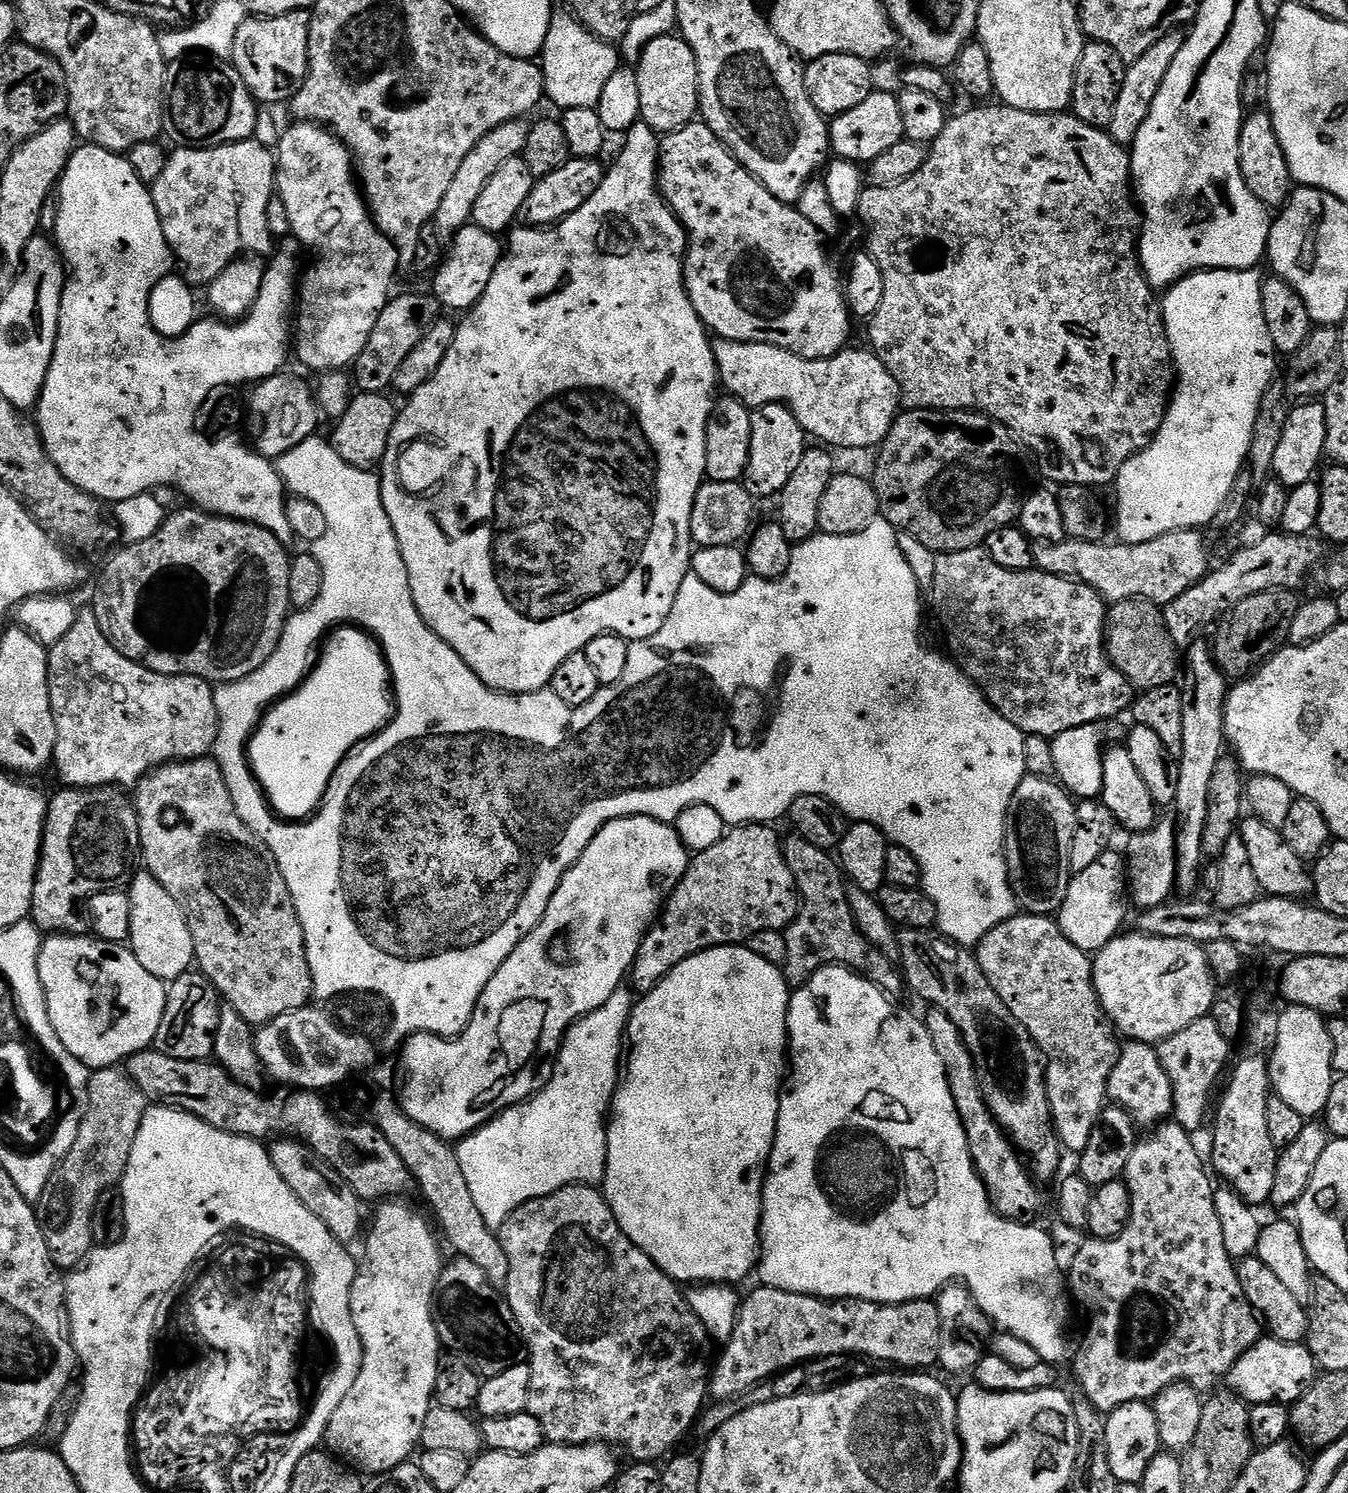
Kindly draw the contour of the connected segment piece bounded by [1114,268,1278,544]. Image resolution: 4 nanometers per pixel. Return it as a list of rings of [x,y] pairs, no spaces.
[[[1217,268],[1215,270],[1209,270],[1207,272],[1194,272],[1190,276],[1184,277],[1184,279],[1173,284],[1171,288],[1167,289],[1162,296],[1162,311],[1164,313],[1164,329],[1166,330],[1166,338],[1168,339],[1168,345],[1172,351],[1172,362],[1174,365],[1174,391],[1171,400],[1168,402],[1168,412],[1164,416],[1164,421],[1160,429],[1156,431],[1156,436],[1152,440],[1151,444],[1140,453],[1139,456],[1132,456],[1126,461],[1120,468],[1119,474],[1117,474],[1114,481],[1114,489],[1116,488],[1116,532],[1121,541],[1126,544],[1137,544],[1138,542],[1150,542],[1154,538],[1158,538],[1162,534],[1170,534],[1171,532],[1177,532],[1178,530],[1186,530],[1191,528],[1193,530],[1203,529],[1203,524],[1211,525],[1216,519],[1218,510],[1222,506],[1222,502],[1226,502],[1226,494],[1230,494],[1230,490],[1234,484],[1236,476],[1238,476],[1241,469],[1245,467],[1248,458],[1248,447],[1250,446],[1250,438],[1254,434],[1254,418],[1258,416],[1258,410],[1260,409],[1260,403],[1262,398],[1266,394],[1266,390],[1271,384],[1274,383],[1274,377],[1272,376],[1276,372],[1276,360],[1278,361],[1278,353],[1274,350],[1274,346],[1271,344],[1269,331],[1266,330],[1266,321],[1262,314],[1262,294],[1260,293],[1260,285],[1262,283],[1262,276],[1259,276],[1259,271],[1256,268],[1244,268],[1240,272],[1238,270],[1230,270],[1229,268]]]

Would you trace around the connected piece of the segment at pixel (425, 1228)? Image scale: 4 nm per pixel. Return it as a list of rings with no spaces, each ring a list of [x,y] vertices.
[[[404,1202],[381,1203],[372,1220],[372,1229],[368,1232],[364,1264],[362,1260],[350,1294],[350,1310],[364,1348],[364,1361],[353,1388],[330,1418],[326,1435],[327,1451],[364,1474],[394,1470],[411,1457],[408,1455],[412,1451],[417,1451],[426,1414],[434,1407],[442,1355],[434,1319],[434,1289],[442,1267],[440,1248],[432,1233],[433,1225],[428,1225],[410,1205],[400,1203]]]

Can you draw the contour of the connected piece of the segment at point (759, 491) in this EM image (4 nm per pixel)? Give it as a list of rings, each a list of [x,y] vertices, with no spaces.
[[[767,404],[751,409],[750,458],[742,481],[746,491],[754,498],[779,497],[780,491],[790,482],[806,447],[806,434],[802,426],[784,404]]]

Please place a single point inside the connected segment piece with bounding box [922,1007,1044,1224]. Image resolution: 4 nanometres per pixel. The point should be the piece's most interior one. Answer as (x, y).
(1015, 1195)

